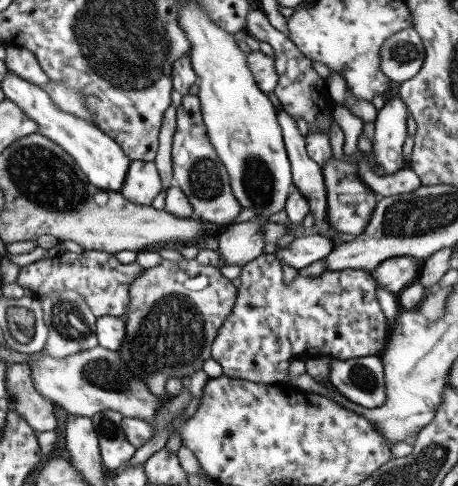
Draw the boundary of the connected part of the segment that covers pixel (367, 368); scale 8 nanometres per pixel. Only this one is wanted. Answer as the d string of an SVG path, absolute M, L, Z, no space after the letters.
M377 355L329 361L329 382L347 400L373 408L385 402L382 364Z

